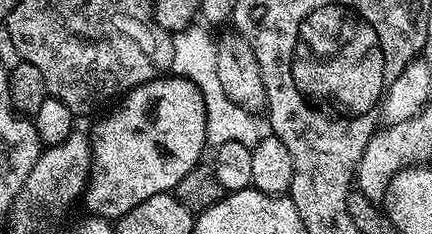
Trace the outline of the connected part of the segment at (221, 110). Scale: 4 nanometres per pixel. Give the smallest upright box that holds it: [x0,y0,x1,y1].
[170,28,261,149]

